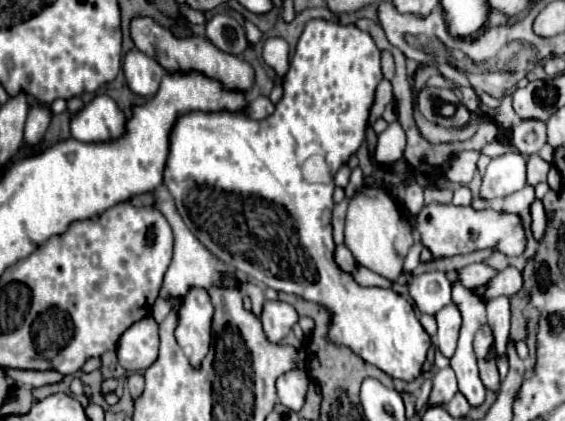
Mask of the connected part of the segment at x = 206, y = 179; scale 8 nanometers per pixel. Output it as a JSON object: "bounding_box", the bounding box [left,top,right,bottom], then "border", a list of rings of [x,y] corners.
{"bounding_box":[163,20,433,382],"border":[[[311,20],[305,26],[305,30],[303,30],[303,34],[299,38],[299,44],[297,44],[295,56],[291,60],[289,72],[285,74],[285,80],[283,80],[285,92],[283,92],[281,102],[275,106],[275,112],[269,118],[265,118],[265,120],[253,120],[244,112],[191,112],[191,114],[185,114],[185,116],[177,118],[177,122],[173,126],[173,132],[171,132],[171,148],[169,148],[169,160],[167,160],[163,182],[165,182],[167,190],[173,194],[177,210],[179,210],[185,226],[195,234],[195,238],[199,238],[199,242],[209,252],[213,252],[219,260],[223,260],[225,264],[233,266],[239,274],[243,274],[249,280],[255,280],[255,282],[271,286],[275,290],[281,290],[281,292],[287,292],[287,294],[295,294],[295,296],[301,296],[303,300],[321,304],[331,314],[329,334],[327,334],[329,342],[333,342],[337,346],[343,346],[343,348],[349,348],[359,358],[363,358],[367,364],[377,366],[379,370],[383,370],[391,378],[397,378],[397,380],[403,380],[403,382],[413,382],[423,372],[423,364],[425,364],[427,352],[433,346],[431,336],[425,332],[425,328],[421,326],[419,318],[415,316],[413,304],[409,304],[403,294],[397,294],[391,288],[379,288],[379,286],[365,288],[365,286],[359,286],[351,274],[343,272],[335,264],[335,242],[333,242],[333,226],[331,226],[331,212],[333,212],[333,204],[335,204],[333,202],[333,188],[335,188],[335,184],[333,182],[307,182],[305,176],[303,176],[303,164],[313,154],[321,154],[325,158],[325,162],[327,162],[327,166],[331,170],[331,176],[333,176],[337,172],[337,168],[347,164],[349,156],[357,152],[357,148],[361,146],[361,142],[365,138],[369,108],[373,104],[375,88],[377,88],[377,84],[381,80],[383,80],[383,76],[381,76],[381,64],[379,64],[379,48],[375,46],[375,42],[371,40],[371,36],[367,32],[361,32],[353,24],[345,26],[345,24],[339,24],[339,22]]]}

